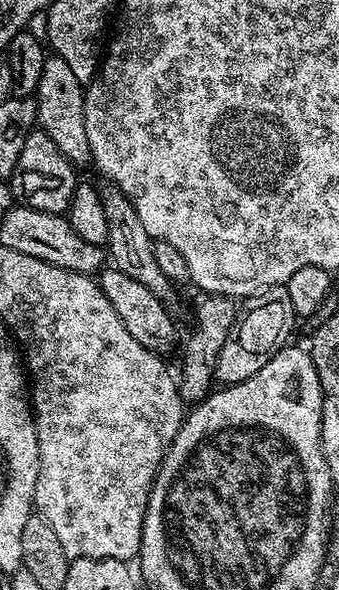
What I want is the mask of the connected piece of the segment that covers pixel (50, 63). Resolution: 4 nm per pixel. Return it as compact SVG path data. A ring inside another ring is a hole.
M51 53L44 60L44 72L40 72L40 84L36 101L38 104L37 125L56 144L58 151L71 162L75 168L90 166L90 145L88 144L88 128L84 128L84 84L76 80L72 67L60 60L60 56Z

